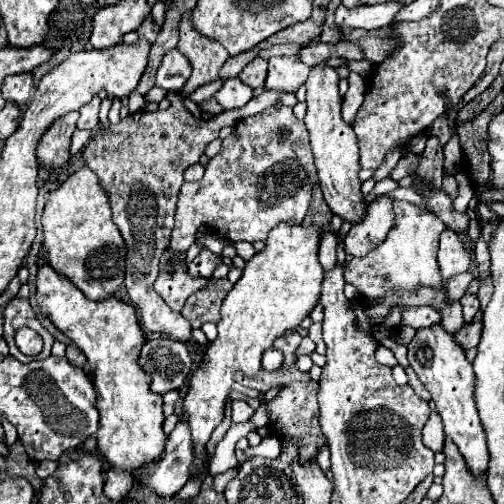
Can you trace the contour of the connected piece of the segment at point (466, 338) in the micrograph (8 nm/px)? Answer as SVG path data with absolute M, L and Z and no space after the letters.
M473 322L473 324L465 324L457 334L455 334L455 340L459 342L459 346L463 350L469 350L469 348L475 348L479 344L479 336L481 336L481 328L483 324L481 322Z

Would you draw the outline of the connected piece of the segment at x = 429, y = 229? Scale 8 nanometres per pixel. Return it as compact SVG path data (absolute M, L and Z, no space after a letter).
M395 200L393 210L395 210L395 224L389 230L385 242L381 242L367 256L353 258L345 266L345 282L353 284L367 304L381 300L387 294L387 290L401 290L401 288L419 290L423 286L435 290L443 288L443 278L437 264L437 246L439 246L439 234L447 226L435 214L419 210L409 202Z

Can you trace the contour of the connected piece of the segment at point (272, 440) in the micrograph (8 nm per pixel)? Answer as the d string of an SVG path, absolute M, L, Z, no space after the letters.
M268 435L255 447L248 447L244 454L247 458L260 456L267 459L277 458L281 454L281 442L275 435Z

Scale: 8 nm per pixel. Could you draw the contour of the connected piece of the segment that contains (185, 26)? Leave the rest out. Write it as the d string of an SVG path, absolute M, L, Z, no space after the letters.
M185 14L179 26L179 44L177 50L191 62L191 78L187 80L187 86L181 88L181 96L189 98L193 90L197 90L203 84L209 84L219 78L219 70L223 62L229 58L229 52L219 44L205 36L201 36L189 20L191 14Z

